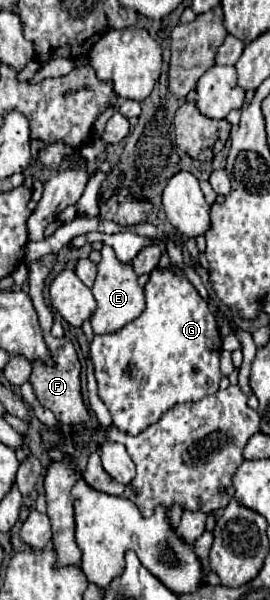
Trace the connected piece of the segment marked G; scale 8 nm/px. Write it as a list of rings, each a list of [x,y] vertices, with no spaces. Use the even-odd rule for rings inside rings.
[[[171,266],[169,270],[153,270],[145,286],[145,312],[123,326],[115,334],[95,336],[91,342],[91,360],[95,366],[95,378],[99,384],[99,398],[107,406],[113,418],[113,426],[125,434],[137,436],[147,426],[155,424],[163,412],[175,404],[189,400],[201,400],[219,390],[219,354],[221,354],[221,334],[215,316],[209,312],[205,300],[185,278],[185,274]]]

